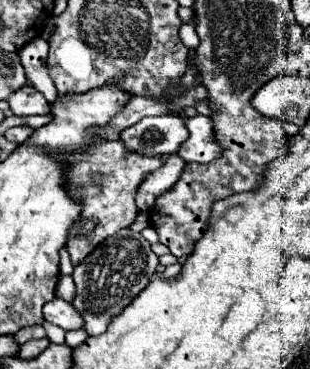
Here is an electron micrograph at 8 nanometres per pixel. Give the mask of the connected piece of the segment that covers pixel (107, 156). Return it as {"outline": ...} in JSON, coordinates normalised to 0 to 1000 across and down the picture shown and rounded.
{"outline":[[[335,382],[323,393],[297,393],[284,409],[219,420],[213,436],[226,447],[213,469],[219,523],[232,539],[271,556],[271,572],[258,593],[232,610],[213,659],[232,713],[252,718],[316,659],[432,604],[445,583],[445,561],[432,550],[432,518],[445,518],[458,485],[471,485],[484,463],[523,453],[529,431],[510,420],[471,425],[445,420],[439,409],[406,409],[406,393],[394,382]]]}

